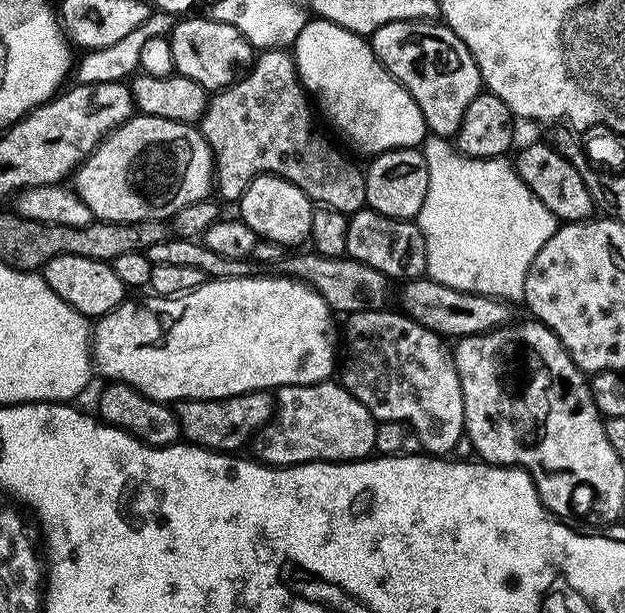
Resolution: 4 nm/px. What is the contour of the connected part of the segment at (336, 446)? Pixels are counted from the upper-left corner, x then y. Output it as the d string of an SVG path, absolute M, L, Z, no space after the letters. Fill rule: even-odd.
M324 382L322 384L290 384L284 388L278 389L277 399L275 401L275 414L270 422L263 427L263 431L255 437L253 441L254 455L258 457L262 463L273 464L280 468L287 468L291 464L315 464L319 460L329 460L332 462L350 462L352 460L366 460L375 452L375 430L377 421L374 414L366 408L357 398L353 398L353 394L349 394L349 390L345 390L342 383Z

